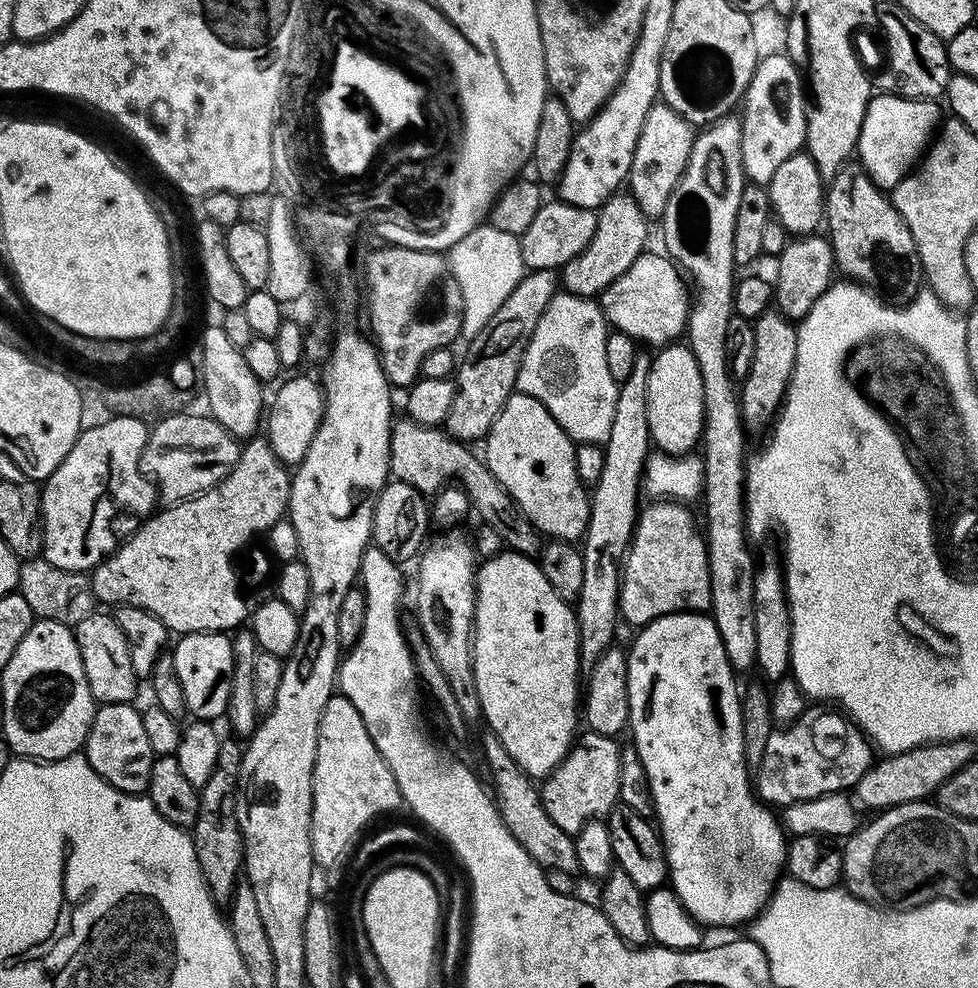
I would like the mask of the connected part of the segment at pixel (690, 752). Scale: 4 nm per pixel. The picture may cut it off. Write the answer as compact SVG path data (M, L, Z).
M675 612L669 616L663 616L657 620L651 620L650 623L643 625L639 629L640 632L636 636L636 641L632 644L632 649L629 647L627 649L626 655L628 657L628 697L630 698L630 714L628 719L630 721L630 733L632 732L632 737L630 737L631 743L635 745L637 750L638 758L641 759L641 764L645 768L645 774L648 776L648 788L651 792L652 806L654 809L655 819L658 821L658 835L664 845L664 856L668 859L668 880L670 881L670 887L673 892L675 892L676 897L682 902L682 906L690 913L693 920L701 926L707 926L709 924L712 928L728 928L731 924L744 924L747 925L749 922L755 921L756 917L764 911L765 906L768 904L768 899L772 897L773 892L776 891L776 886L778 881L781 879L782 873L786 868L786 861L788 859L788 845L789 841L784 840L786 837L785 829L782 827L781 821L778 819L769 805L761 802L755 791L753 781L750 779L750 773L747 768L747 760L744 757L743 750L743 714L741 712L741 693L738 691L736 693L736 680L734 677L734 669L732 664L727 660L726 650L723 648L722 638L719 637L719 632L715 628L715 622L712 620L711 615L701 614L698 612Z

